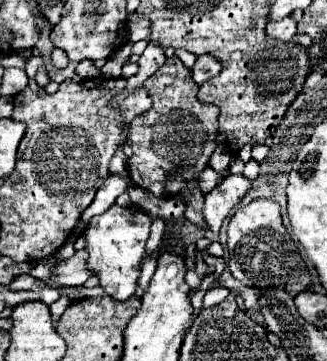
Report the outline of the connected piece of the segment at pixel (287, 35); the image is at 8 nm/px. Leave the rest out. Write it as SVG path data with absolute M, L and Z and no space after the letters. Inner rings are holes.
M291 16L279 20L279 22L267 22L267 34L271 38L279 38L279 40L291 40L297 32L295 20Z

